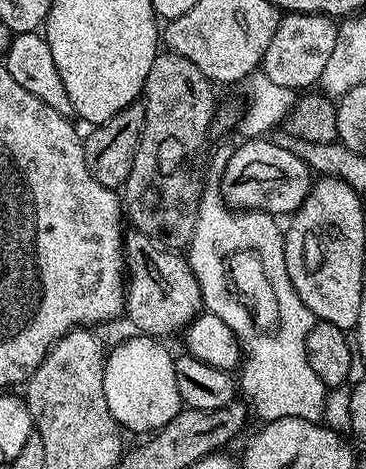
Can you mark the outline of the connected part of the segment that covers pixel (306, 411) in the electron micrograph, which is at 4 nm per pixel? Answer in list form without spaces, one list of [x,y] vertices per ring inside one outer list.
[[[217,183],[205,185],[204,191],[198,197],[198,217],[196,218],[196,226],[194,233],[188,245],[188,259],[192,270],[196,274],[196,280],[200,286],[200,290],[206,289],[206,266],[212,266],[212,270],[218,270],[218,256],[222,256],[224,250],[229,250],[232,246],[230,236],[234,236],[234,240],[238,240],[238,244],[254,244],[254,248],[258,254],[257,267],[262,268],[265,272],[270,272],[272,276],[276,276],[278,280],[270,280],[270,284],[274,284],[274,292],[278,292],[278,308],[282,308],[282,332],[278,332],[278,340],[270,340],[270,360],[258,360],[258,356],[246,356],[241,361],[240,373],[242,372],[242,380],[240,376],[240,392],[247,396],[245,399],[252,405],[252,412],[259,416],[259,421],[269,422],[271,420],[279,420],[280,418],[300,418],[301,420],[312,420],[315,422],[323,419],[326,410],[326,394],[327,387],[324,382],[320,382],[320,378],[316,378],[316,370],[312,370],[312,366],[308,363],[308,350],[306,343],[308,342],[308,334],[315,324],[314,315],[308,310],[308,306],[304,306],[304,302],[300,302],[300,294],[296,294],[296,290],[292,286],[292,282],[288,278],[288,274],[282,274],[280,262],[280,250],[266,254],[258,252],[256,246],[256,236],[254,232],[272,232],[280,227],[279,221],[271,216],[268,212],[235,212],[225,200],[222,199],[222,189]]]

